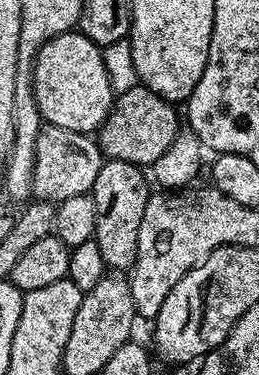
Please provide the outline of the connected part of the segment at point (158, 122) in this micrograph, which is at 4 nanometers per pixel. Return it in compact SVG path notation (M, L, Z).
M142 84L130 92L115 95L112 111L98 131L100 152L105 159L128 161L141 168L151 168L182 129L182 118L176 115L177 107L158 96Z

